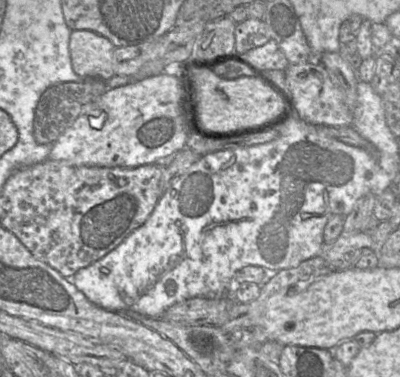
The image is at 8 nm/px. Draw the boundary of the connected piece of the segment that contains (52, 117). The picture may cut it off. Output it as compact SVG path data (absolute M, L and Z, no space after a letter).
M84 78L81 82L56 84L40 96L34 115L33 134L39 144L53 144L58 137L77 119L85 105L97 100L107 90L105 80Z

